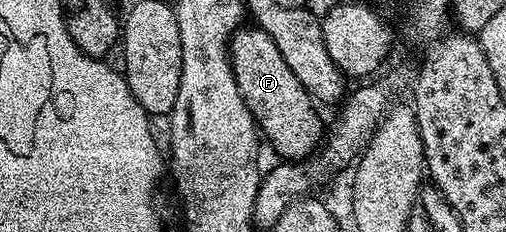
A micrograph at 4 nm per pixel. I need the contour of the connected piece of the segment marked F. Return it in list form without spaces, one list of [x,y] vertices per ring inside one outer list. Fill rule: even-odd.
[[[244,25],[230,39],[228,50],[230,53],[230,64],[236,77],[236,85],[244,97],[244,101],[248,105],[255,123],[258,124],[261,138],[265,142],[267,139],[270,142],[271,149],[283,160],[309,160],[313,156],[310,154],[314,151],[314,143],[321,144],[323,142],[324,123],[322,127],[322,119],[318,116],[317,109],[319,110],[319,108],[316,106],[315,100],[310,92],[304,89],[304,85],[300,85],[300,77],[296,77],[296,73],[292,73],[292,69],[288,69],[283,55],[280,54],[280,49],[276,49],[272,37],[268,37],[268,33],[261,31],[257,25]]]

